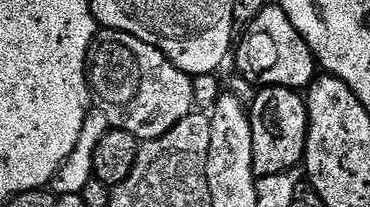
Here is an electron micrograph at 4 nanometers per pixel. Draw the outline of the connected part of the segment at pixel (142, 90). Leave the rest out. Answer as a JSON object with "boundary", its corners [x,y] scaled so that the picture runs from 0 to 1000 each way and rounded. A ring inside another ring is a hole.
{"boundary":[[[278,140],[241,251],[241,415],[259,483],[281,498],[292,599],[324,633],[343,633],[378,681],[432,671],[468,604],[519,551],[527,498],[527,420],[519,367],[454,295],[414,217],[381,198],[365,169],[308,140]]]}

